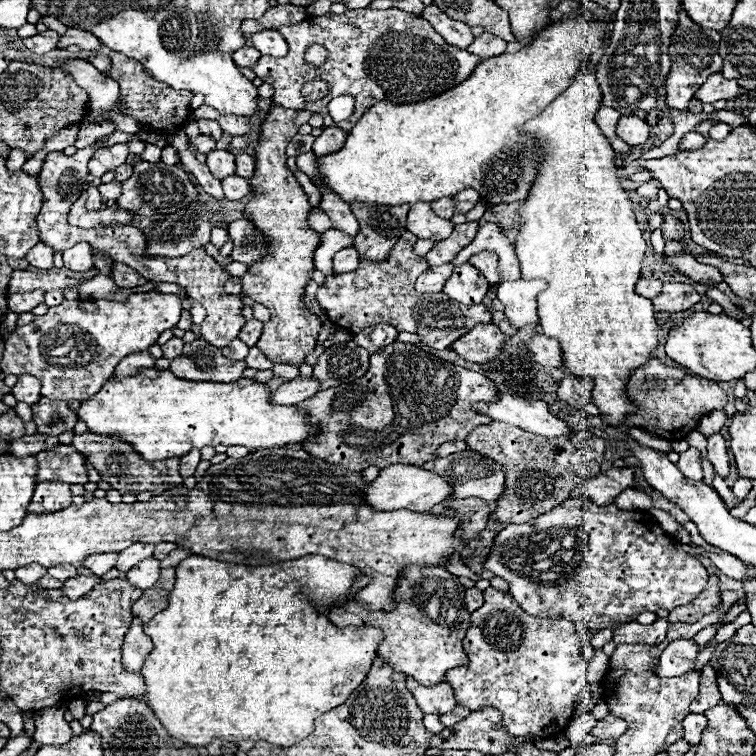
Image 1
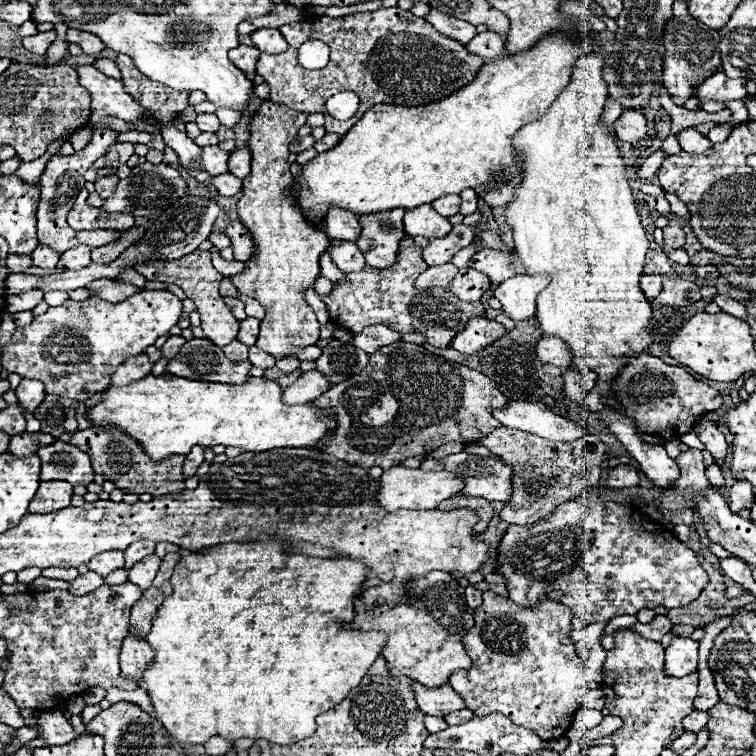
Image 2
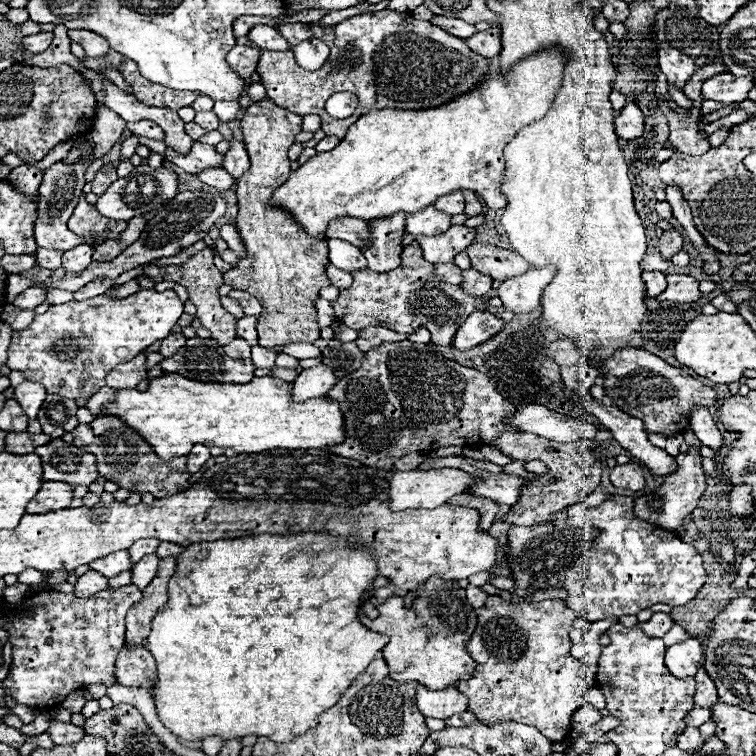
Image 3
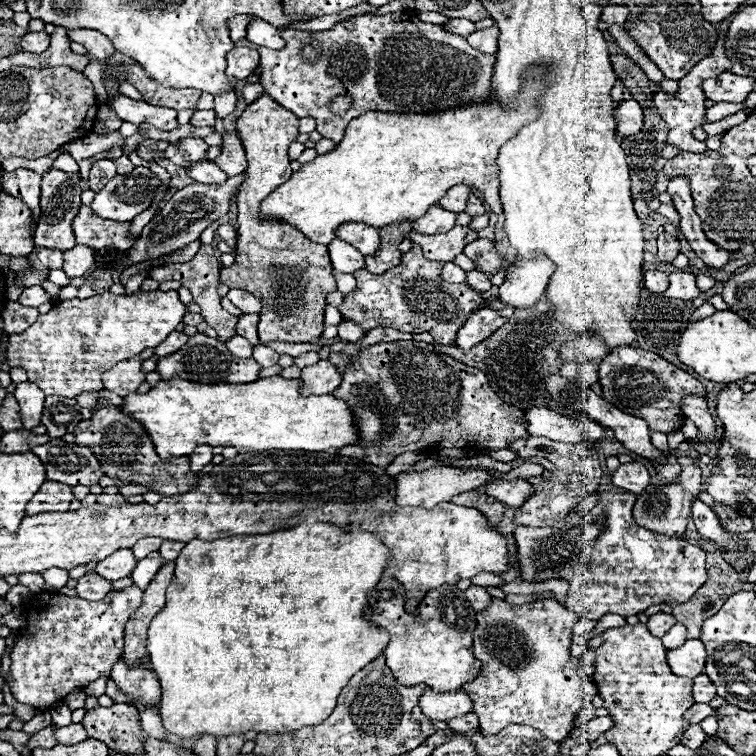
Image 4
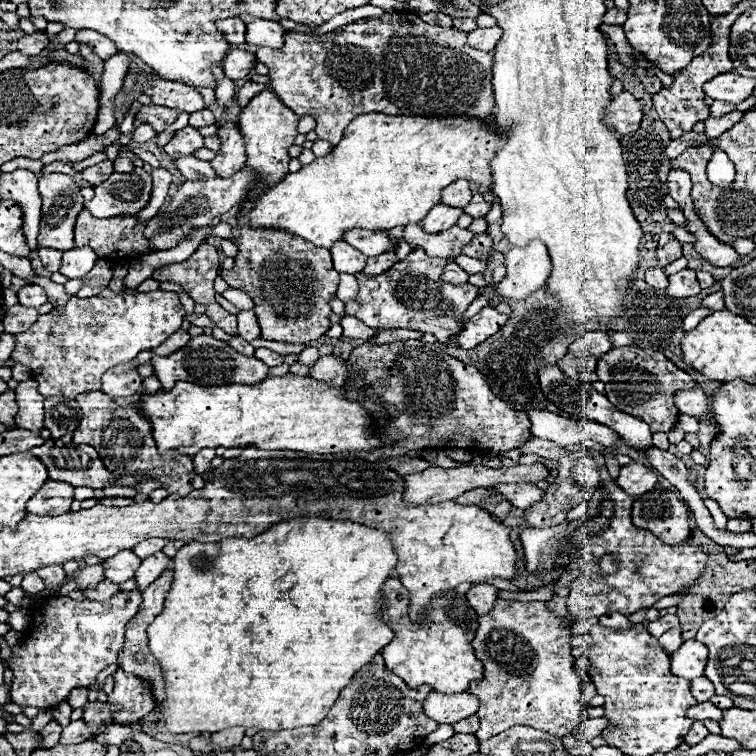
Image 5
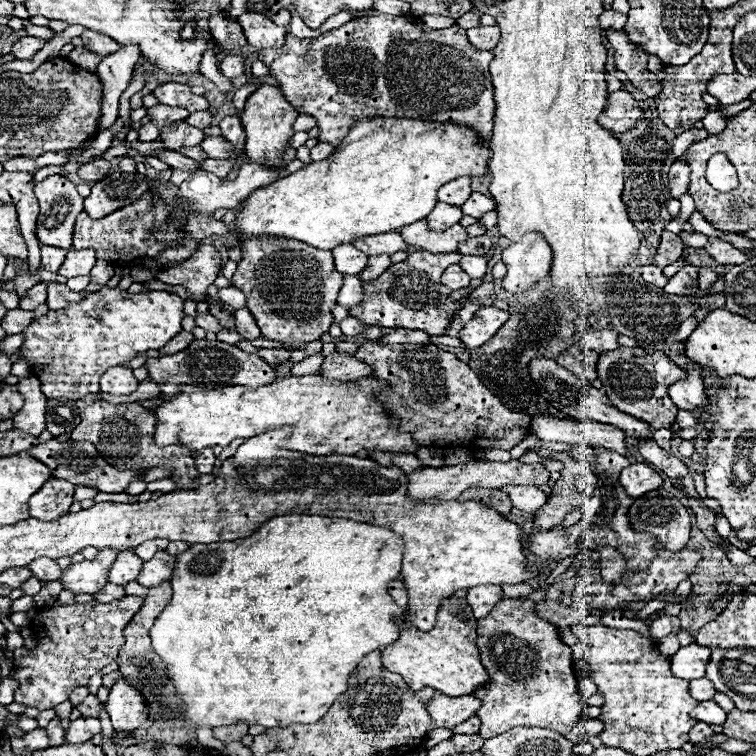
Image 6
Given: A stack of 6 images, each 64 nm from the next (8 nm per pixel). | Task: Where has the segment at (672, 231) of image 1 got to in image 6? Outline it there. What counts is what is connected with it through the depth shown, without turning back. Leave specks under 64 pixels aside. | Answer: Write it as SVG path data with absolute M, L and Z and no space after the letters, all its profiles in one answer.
M664 230L664 232L662 232L660 246L658 246L656 256L654 256L656 266L658 266L658 268L664 268L664 266L668 266L668 264L680 260L682 252L684 252L684 244L682 244L682 240L680 240L674 232Z

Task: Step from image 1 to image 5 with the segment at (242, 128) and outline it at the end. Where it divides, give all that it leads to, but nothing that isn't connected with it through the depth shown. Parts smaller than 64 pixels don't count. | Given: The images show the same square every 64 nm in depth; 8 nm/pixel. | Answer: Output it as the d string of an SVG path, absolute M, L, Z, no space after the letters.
M212 68L212 72L216 74L216 80L218 80L218 86L216 86L216 100L222 108L230 108L232 106L232 100L234 100L234 82L228 80L220 68Z

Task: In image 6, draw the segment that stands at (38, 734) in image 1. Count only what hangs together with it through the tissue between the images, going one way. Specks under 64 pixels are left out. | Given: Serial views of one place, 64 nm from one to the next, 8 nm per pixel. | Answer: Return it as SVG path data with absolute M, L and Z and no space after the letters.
M78 718L78 720L70 722L70 726L66 730L66 742L68 744L80 744L80 742L90 740L96 734L100 734L100 720L96 720L96 718Z

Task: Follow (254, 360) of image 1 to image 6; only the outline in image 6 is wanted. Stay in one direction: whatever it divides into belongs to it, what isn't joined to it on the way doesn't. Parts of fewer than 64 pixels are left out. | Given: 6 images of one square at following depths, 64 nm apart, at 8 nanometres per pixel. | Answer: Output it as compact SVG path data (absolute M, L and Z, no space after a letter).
M260 348L256 352L256 356L262 358L264 362L268 362L268 364L282 364L282 362L288 360L290 352L286 352L286 350L274 350L274 348Z

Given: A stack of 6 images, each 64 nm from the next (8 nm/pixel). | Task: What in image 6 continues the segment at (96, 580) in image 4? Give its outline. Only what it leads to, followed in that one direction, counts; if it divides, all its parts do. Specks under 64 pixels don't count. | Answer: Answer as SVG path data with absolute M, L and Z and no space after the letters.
M106 582L106 586L102 586L102 590L100 590L98 594L92 594L92 596L94 596L94 600L98 600L98 602L112 602L112 600L118 600L118 598L124 596L124 588Z

